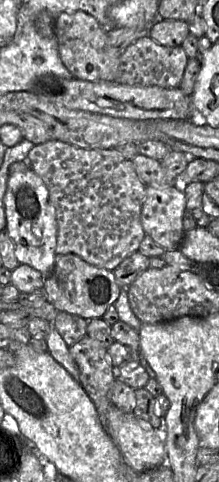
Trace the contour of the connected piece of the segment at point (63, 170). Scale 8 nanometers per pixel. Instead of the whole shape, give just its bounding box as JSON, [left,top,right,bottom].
[27,140,146,271]

